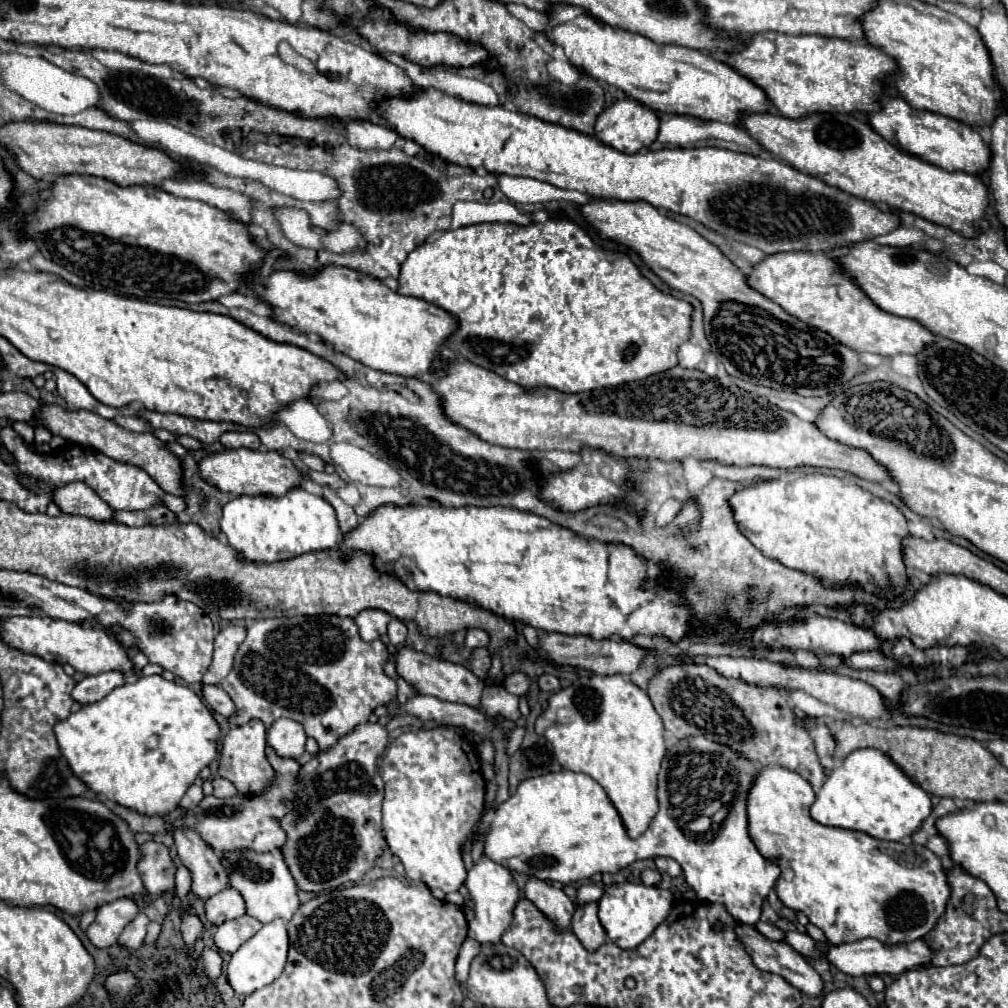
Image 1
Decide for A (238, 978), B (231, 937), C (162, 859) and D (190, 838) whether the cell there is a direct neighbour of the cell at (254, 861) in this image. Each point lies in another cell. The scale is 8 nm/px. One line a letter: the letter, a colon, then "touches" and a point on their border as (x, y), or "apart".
A: touches (276, 919)
B: touches (255, 918)
C: apart
D: touches (225, 870)

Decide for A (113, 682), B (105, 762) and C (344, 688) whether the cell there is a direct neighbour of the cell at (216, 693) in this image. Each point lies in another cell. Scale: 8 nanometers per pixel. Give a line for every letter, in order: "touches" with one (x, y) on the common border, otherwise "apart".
A: apart
B: touches (205, 702)
C: touches (229, 697)

